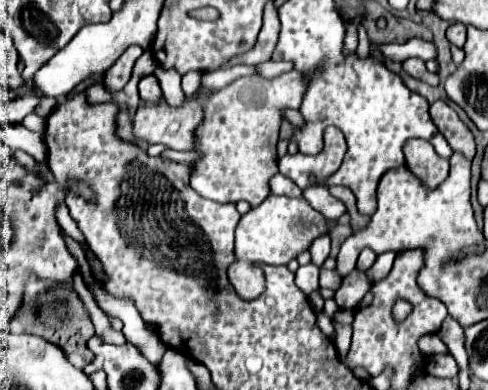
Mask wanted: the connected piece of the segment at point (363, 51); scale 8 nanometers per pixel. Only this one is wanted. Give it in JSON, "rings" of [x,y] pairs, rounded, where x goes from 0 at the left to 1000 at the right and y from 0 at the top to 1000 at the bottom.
{"rings":[[[742,62],[734,64],[734,121],[730,126],[730,136],[738,149],[748,149],[758,136],[758,108],[756,97],[752,95],[752,85],[748,79],[748,72]]]}

